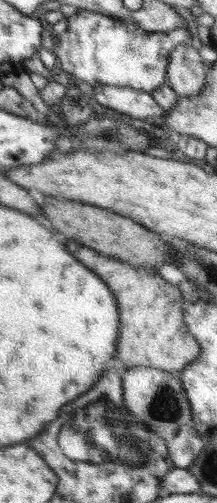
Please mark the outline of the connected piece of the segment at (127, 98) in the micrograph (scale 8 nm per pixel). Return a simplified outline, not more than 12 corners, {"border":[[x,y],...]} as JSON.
{"border":[[102,84],[93,96],[104,107],[141,120],[167,113],[151,93]]}

